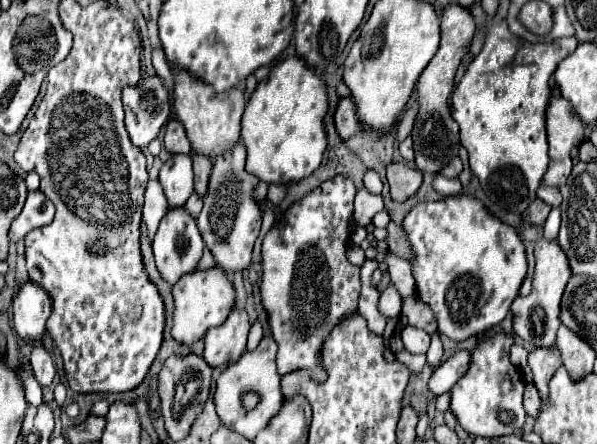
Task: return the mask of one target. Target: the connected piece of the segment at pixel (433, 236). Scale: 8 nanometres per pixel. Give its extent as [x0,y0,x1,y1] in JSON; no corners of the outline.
[403,195,527,341]

